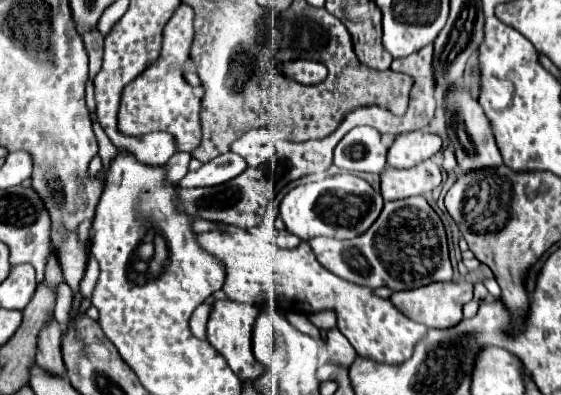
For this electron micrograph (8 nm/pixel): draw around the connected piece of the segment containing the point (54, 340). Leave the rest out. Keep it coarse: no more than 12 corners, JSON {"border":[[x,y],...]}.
{"border":[[50,320],[38,332],[38,366],[64,376],[62,326]]}

